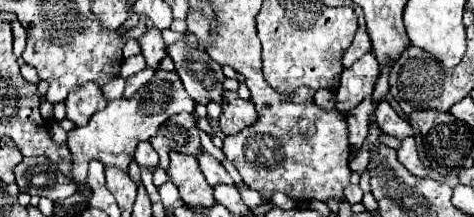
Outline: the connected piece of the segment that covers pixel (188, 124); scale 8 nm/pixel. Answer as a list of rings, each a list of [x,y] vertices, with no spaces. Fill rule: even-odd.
[[[176,114],[172,118],[168,118],[158,134],[154,138],[150,138],[150,144],[154,146],[154,150],[158,152],[160,156],[160,168],[162,170],[168,170],[168,152],[170,150],[176,150],[176,142],[182,142],[182,140],[190,140],[190,152],[192,156],[198,156],[202,152],[202,144],[200,144],[200,130],[194,122],[194,118],[190,114]]]

